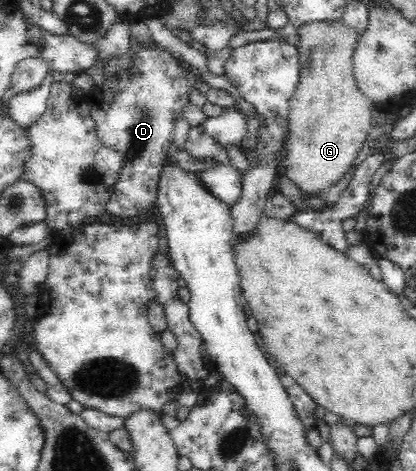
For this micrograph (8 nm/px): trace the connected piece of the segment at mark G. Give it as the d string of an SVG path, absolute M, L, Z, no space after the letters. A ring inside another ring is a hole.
M343 20L340 22L311 22L298 28L301 80L290 101L289 138L285 146L287 177L306 196L315 198L323 190L333 188L339 180L351 170L355 158L361 154L361 148L371 130L373 102L367 99L359 88L353 73L353 54L357 46L357 37L349 31Z

